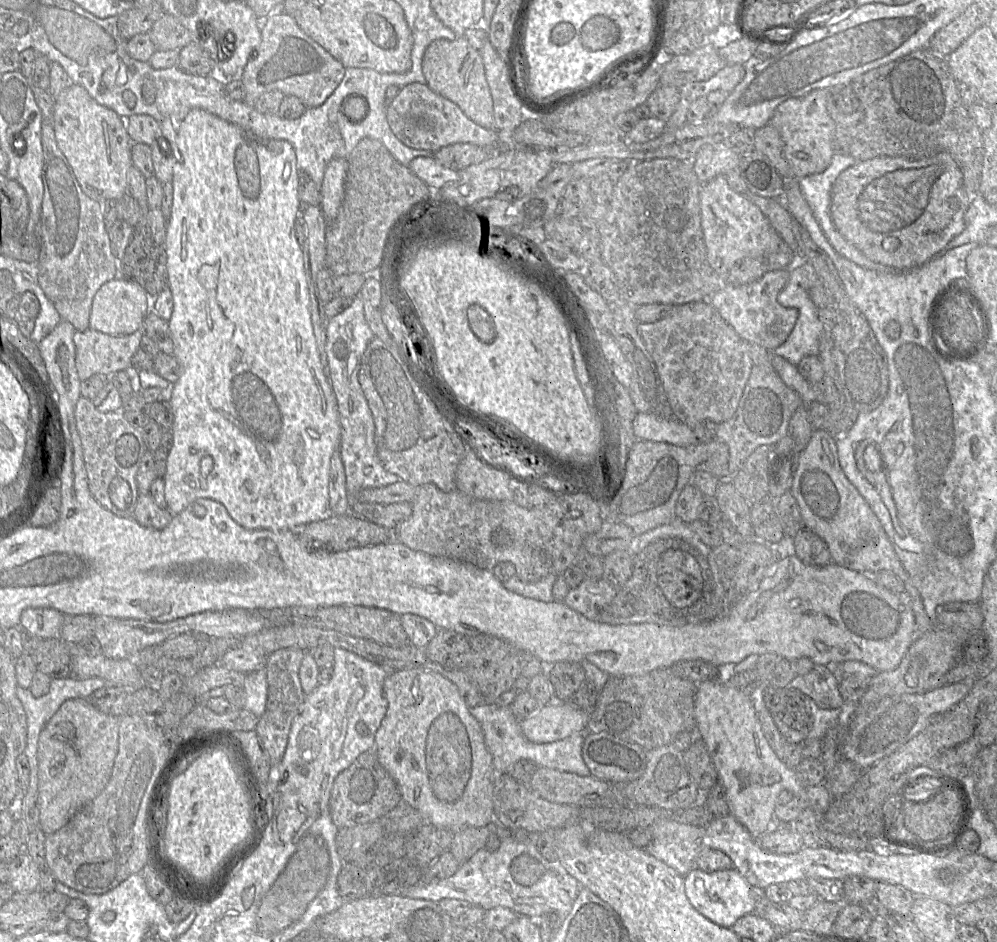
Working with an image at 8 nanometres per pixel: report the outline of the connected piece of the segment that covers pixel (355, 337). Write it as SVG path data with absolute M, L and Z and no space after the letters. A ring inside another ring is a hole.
M358 294L353 298L352 303L350 304L350 306L348 308L346 308L343 312L335 315L334 317L332 317L331 319L329 319L327 321L326 353L327 353L328 364L329 364L329 382L332 385L332 389L335 394L335 397L337 400L337 405L338 405L339 419L340 419L340 425L341 425L341 442L340 442L339 449L340 449L340 454L341 454L342 462L343 462L344 469L345 469L346 488L347 488L347 493L348 493L349 499L350 499L350 511L351 511L351 501L353 501L353 503L358 502L358 501L355 501L355 495L360 490L367 489L367 488L381 488L381 487L385 487L385 486L388 486L388 485L391 485L391 484L394 484L394 483L400 481L400 478L397 475L388 472L383 467L382 462L377 455L376 445L375 445L375 440L374 440L375 424L374 424L372 413L370 411L370 408L368 406L367 400L365 398L365 395L363 393L363 390L362 390L362 387L360 385L359 378L358 378L362 356L366 350L368 343L371 341L371 339L373 339L373 337L374 337L374 334L371 331L371 329L365 319L363 301L361 300L360 297L358 297Z

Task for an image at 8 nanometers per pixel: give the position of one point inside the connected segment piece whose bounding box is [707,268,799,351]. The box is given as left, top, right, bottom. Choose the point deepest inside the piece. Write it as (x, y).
(752, 310)

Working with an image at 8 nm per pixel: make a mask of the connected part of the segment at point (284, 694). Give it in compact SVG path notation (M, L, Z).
M283 648L267 656L268 695L266 709L264 714L259 718L254 731L266 749L271 765L280 762L282 759L293 719L299 713L305 700L306 695L299 678L299 668L305 654L306 651L299 648Z

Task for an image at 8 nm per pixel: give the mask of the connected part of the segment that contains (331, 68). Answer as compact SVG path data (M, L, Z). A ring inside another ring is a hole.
M292 15L267 17L261 27L261 42L240 75L245 89L243 102L255 106L264 93L278 90L298 97L307 108L322 105L342 81L345 67L297 25Z

